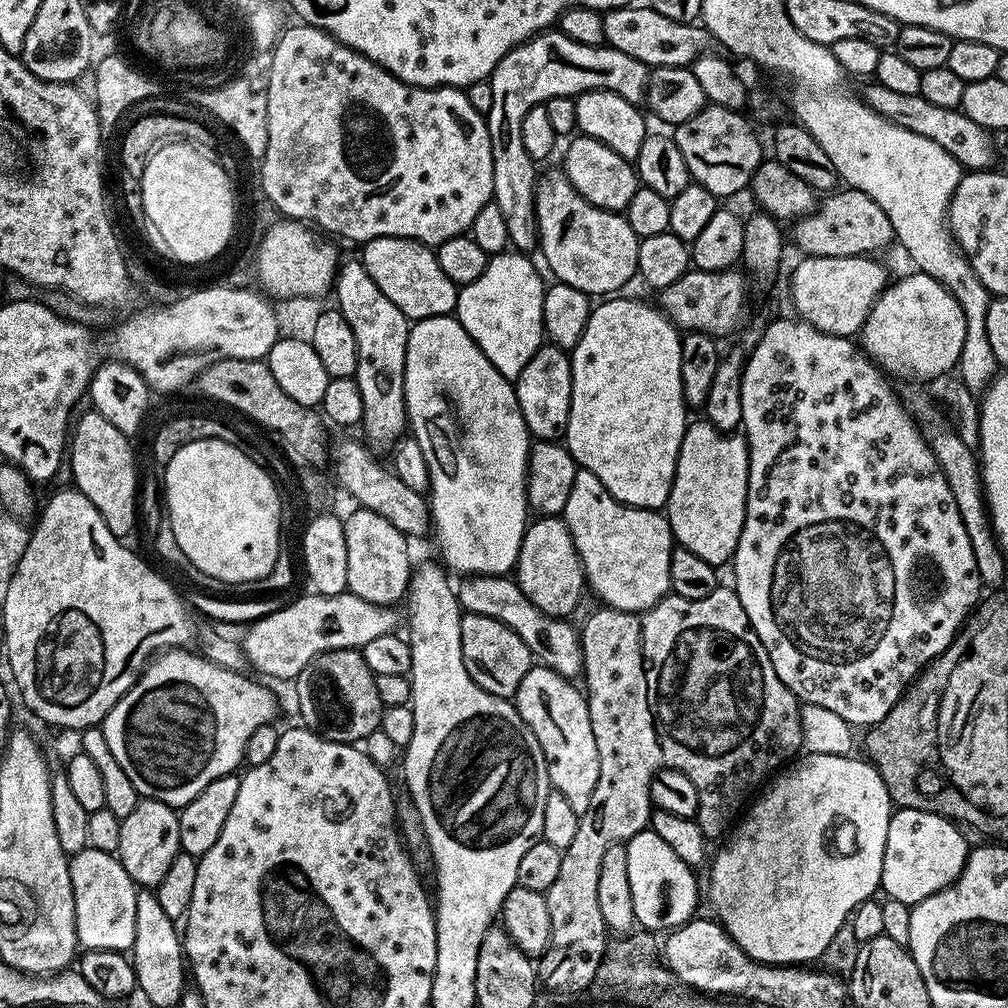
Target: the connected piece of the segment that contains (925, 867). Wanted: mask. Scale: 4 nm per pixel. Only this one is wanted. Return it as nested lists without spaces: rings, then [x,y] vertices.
[[[896,808],[886,830],[886,850],[882,858],[880,888],[885,897],[911,906],[953,884],[962,874],[970,851],[970,844],[964,841],[959,830],[947,816]]]

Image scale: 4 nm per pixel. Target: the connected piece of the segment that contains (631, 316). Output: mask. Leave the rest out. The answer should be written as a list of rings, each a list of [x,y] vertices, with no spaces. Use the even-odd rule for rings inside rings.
[[[608,298],[593,307],[590,318],[586,322],[586,330],[582,334],[578,346],[571,349],[572,401],[570,402],[566,447],[572,457],[576,459],[577,465],[583,471],[595,474],[602,482],[602,486],[606,486],[606,490],[618,502],[628,504],[631,508],[660,510],[667,505],[670,486],[674,482],[678,450],[682,446],[684,430],[690,423],[690,409],[684,403],[684,391],[682,390],[682,346],[680,345],[682,336],[676,325],[671,324],[668,317],[660,311],[655,303],[647,304],[644,300],[616,299],[620,298]]]

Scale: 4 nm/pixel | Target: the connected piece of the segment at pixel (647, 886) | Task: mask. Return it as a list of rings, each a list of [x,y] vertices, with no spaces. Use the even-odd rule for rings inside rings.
[[[652,830],[634,834],[627,840],[630,898],[634,898],[634,918],[641,929],[660,934],[679,928],[697,915],[696,875],[688,864],[674,854],[668,842],[664,842]]]

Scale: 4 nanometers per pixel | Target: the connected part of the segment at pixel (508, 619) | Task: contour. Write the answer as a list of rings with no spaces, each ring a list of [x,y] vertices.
[[[507,575],[502,576],[470,576],[459,581],[456,588],[456,599],[460,601],[460,607],[464,612],[477,612],[478,614],[486,614],[486,618],[498,618],[498,622],[502,622],[506,626],[510,626],[510,630],[514,630],[518,634],[518,638],[522,638],[522,642],[526,642],[526,646],[532,651],[533,657],[543,667],[554,670],[558,675],[565,678],[576,678],[581,675],[584,666],[584,649],[580,647],[581,633],[576,632],[568,625],[567,619],[559,616],[551,616],[542,610],[538,610],[538,606],[534,606],[530,602],[530,598],[526,598],[526,594],[522,594],[522,590],[516,585],[515,579],[509,578]]]

